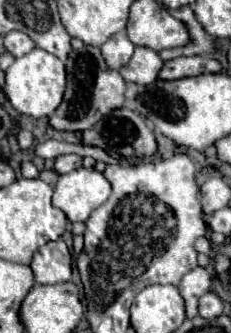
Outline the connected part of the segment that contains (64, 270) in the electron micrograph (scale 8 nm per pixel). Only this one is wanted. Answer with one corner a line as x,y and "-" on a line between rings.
62,239
48,241
44,247
40,247
34,253
34,259
30,263
34,271
36,283
42,285
54,285
70,281
72,277
72,257
70,249

